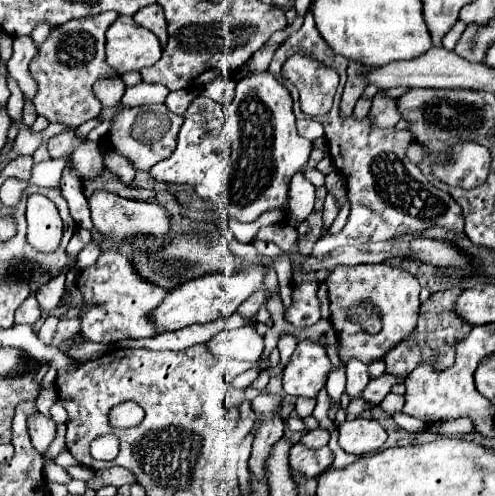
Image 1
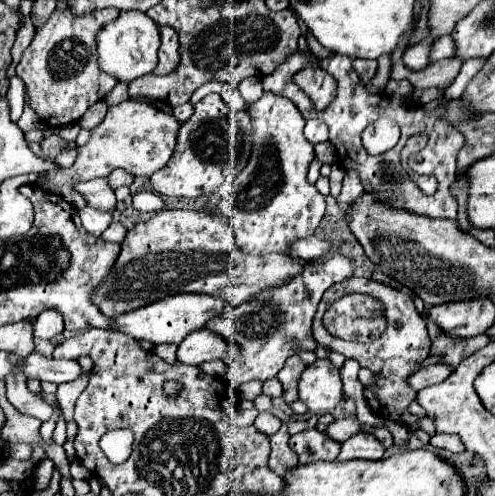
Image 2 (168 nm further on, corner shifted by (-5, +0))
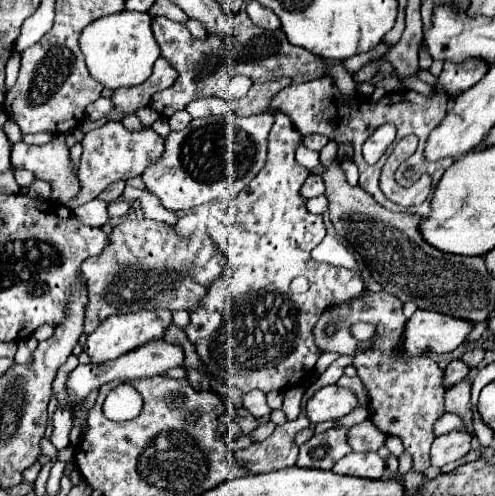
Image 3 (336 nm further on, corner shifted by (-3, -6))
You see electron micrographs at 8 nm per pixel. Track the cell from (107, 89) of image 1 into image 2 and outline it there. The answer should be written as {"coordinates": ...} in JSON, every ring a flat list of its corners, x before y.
{"coordinates":[[97,101,97,103,91,105,89,111,79,119,79,125,81,125,83,129,93,129,93,127,97,127,97,125,103,121,105,113,107,113,107,105,105,105,103,101]]}

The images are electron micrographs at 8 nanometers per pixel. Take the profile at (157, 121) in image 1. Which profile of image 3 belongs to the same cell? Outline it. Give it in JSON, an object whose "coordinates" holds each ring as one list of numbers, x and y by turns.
{"coordinates":[[109,121,103,127,91,129,89,133,85,133,81,143,83,143,83,155,79,159,79,179,83,183,83,191,79,193,79,199,75,199,75,203,69,205,71,209,95,199,113,181,119,179,127,181,133,177,141,177,143,171,149,165,157,163,165,153,165,139,157,135,151,127,129,131,121,121]]}

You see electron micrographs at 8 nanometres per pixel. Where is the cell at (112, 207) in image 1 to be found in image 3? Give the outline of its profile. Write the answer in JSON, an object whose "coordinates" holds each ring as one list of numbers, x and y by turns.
{"coordinates":[[55,135,53,141,47,143,47,145,27,145,23,141,15,143,13,149,11,149,11,163,13,163,13,169,29,169,29,171,35,173,35,177,47,181,51,185,51,197,57,203,67,205,81,191,77,169,75,169,73,161,71,161,69,147,65,145,65,135]]}

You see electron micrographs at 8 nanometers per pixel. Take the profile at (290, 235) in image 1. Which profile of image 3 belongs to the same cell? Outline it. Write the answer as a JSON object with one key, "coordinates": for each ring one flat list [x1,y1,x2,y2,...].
{"coordinates":[[327,235,313,251,311,257,321,263,331,263,331,265,343,265,343,267,353,267,360,273,360,268,353,253,340,240,333,235]]}

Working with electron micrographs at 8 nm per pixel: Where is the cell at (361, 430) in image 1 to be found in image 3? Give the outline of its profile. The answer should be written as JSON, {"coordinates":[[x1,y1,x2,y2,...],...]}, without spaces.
{"coordinates":[[349,453,335,463,333,471,339,475,359,475,379,479,385,473,385,461,377,453]]}

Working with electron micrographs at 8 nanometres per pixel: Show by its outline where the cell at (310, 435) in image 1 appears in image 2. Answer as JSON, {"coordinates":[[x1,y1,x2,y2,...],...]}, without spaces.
{"coordinates":[[347,417,347,419,337,419,337,421,333,421,333,423,327,427,325,433,327,433,329,437,333,437,335,441,343,443,343,441,347,441,349,437,353,437,353,435,357,435,357,433,361,433,361,431,363,431,361,423,359,423,357,419]]}

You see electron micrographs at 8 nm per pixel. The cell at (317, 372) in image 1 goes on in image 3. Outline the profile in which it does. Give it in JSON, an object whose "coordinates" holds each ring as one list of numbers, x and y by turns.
{"coordinates":[[325,385,305,403,305,413,309,421,335,421,343,415,347,415,357,405,357,397,343,387,337,385]]}

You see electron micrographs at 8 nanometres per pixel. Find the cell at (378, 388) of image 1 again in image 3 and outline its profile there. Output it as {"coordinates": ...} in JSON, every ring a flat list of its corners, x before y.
{"coordinates":[[451,361,447,365,447,369,443,371,443,387,453,387,461,379,465,379,469,375,469,371,471,369,463,361]]}

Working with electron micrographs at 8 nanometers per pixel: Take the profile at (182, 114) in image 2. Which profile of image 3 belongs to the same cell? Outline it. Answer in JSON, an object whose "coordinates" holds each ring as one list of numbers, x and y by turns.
{"coordinates":[[177,111,175,115,171,115,171,117,169,117,169,125,171,125,171,129,173,129,173,131,179,131,179,129,187,127,187,125,189,125,189,121,191,121,191,115,189,115,187,111]]}

